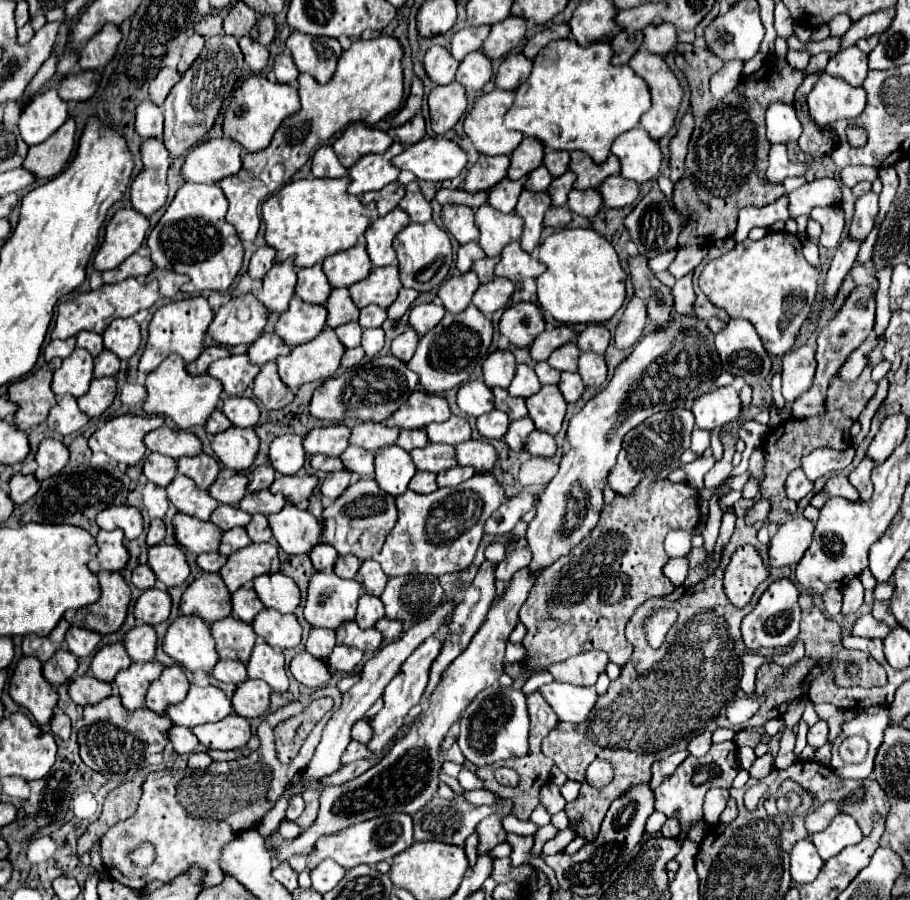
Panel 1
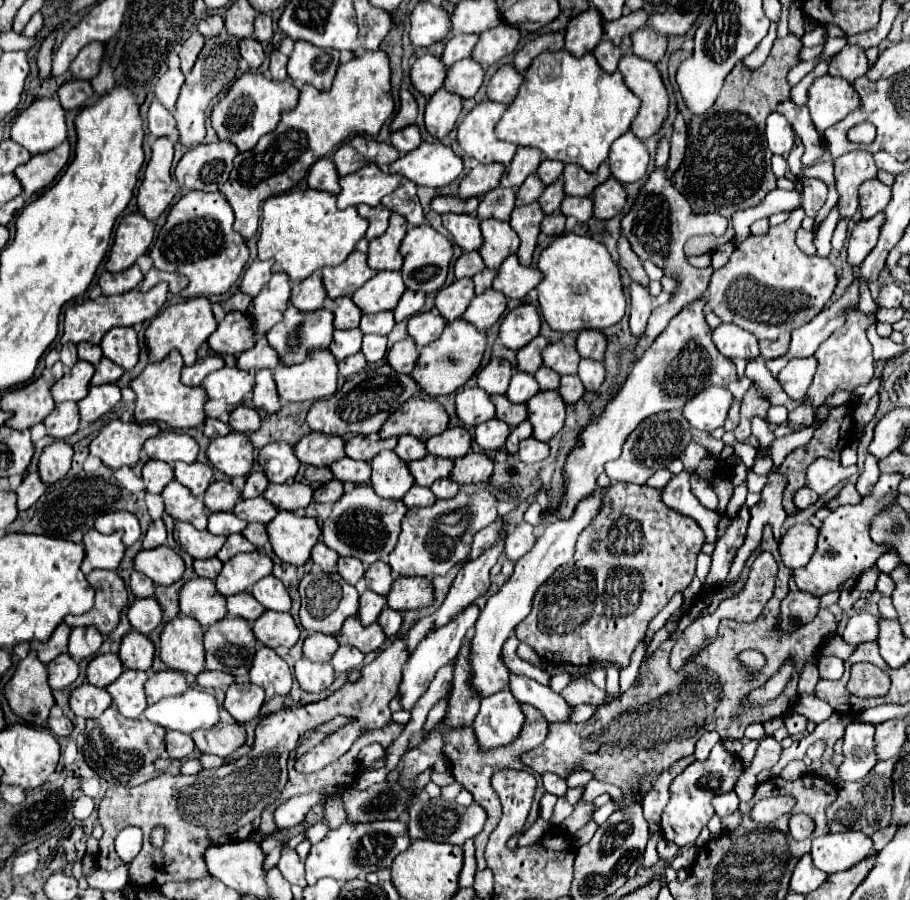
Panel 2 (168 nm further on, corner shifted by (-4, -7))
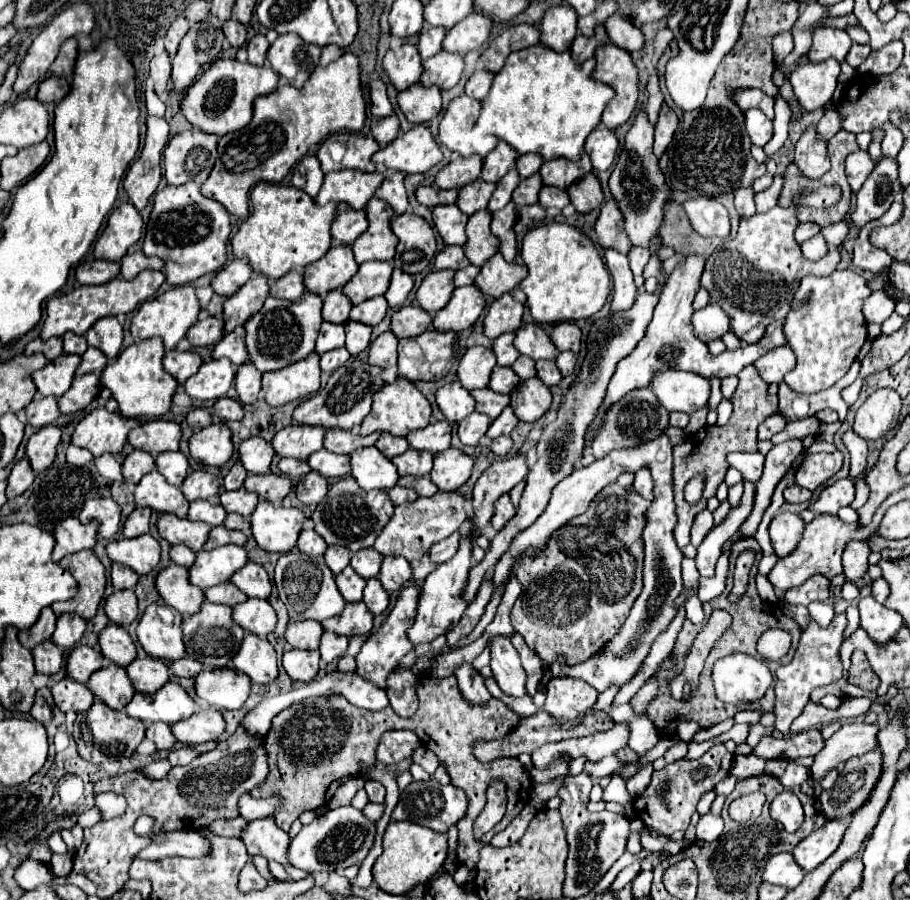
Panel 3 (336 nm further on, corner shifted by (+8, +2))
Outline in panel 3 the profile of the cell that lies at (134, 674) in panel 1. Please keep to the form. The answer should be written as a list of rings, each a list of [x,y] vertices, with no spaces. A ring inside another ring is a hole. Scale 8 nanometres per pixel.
[[[108,663],[100,671],[96,671],[90,677],[88,687],[114,711],[122,711],[136,693],[126,669],[114,663]]]

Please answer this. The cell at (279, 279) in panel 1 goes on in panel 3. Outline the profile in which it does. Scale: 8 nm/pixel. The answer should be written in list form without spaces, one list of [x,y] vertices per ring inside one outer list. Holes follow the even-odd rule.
[[[254,275],[250,277],[250,281],[246,285],[242,285],[242,289],[238,289],[238,293],[234,293],[230,299],[226,299],[224,303],[224,323],[226,323],[226,333],[234,331],[236,327],[246,325],[246,321],[250,317],[254,317],[266,297],[268,297],[268,279],[266,275]]]

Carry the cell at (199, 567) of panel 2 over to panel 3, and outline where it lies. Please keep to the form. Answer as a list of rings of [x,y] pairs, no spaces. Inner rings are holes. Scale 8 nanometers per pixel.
[[[176,545],[176,547],[172,547],[170,557],[172,557],[172,561],[174,561],[174,563],[178,563],[178,565],[182,565],[182,567],[190,569],[190,567],[194,565],[196,553],[194,553],[192,549],[186,549],[184,545]]]

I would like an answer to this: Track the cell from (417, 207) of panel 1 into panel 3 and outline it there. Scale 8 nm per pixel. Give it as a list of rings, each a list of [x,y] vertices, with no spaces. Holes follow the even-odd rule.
[[[384,171],[384,183],[378,187],[376,197],[390,203],[390,207],[394,209],[396,215],[402,215],[408,211],[408,199],[406,199],[406,191],[404,191],[404,173],[398,171]]]

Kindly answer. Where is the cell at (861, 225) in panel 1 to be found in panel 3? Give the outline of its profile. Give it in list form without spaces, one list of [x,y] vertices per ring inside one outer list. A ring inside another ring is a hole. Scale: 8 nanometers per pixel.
[[[866,151],[850,153],[846,159],[846,177],[852,187],[852,193],[858,193],[858,189],[864,185],[864,181],[870,177],[870,171],[874,169],[872,159]]]

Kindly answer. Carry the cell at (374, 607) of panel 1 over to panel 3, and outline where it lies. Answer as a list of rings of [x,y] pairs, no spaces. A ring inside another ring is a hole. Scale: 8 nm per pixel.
[[[350,565],[340,575],[336,575],[336,585],[348,603],[362,601],[362,591],[364,591],[366,581],[362,577],[358,577],[358,573],[354,573],[354,569]]]

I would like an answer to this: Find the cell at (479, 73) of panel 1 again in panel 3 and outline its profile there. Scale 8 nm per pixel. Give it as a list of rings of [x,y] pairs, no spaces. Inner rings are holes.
[[[442,51],[442,53],[426,59],[422,63],[422,67],[424,67],[422,85],[426,85],[426,87],[438,85],[440,89],[452,89],[462,77],[464,59],[460,53]]]

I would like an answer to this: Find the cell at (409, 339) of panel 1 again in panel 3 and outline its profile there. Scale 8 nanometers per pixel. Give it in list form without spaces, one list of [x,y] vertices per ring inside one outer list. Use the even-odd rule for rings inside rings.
[[[386,331],[374,339],[368,351],[368,361],[370,365],[378,367],[394,367],[396,365],[396,347],[398,347],[398,337],[392,331]]]

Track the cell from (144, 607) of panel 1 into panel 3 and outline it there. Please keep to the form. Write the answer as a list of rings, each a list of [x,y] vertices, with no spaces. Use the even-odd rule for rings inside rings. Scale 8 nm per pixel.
[[[114,591],[104,605],[108,619],[116,625],[130,625],[138,619],[138,597],[134,591]]]

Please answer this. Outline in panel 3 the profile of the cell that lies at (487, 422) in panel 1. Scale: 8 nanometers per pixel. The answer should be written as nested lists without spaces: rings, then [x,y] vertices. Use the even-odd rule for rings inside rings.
[[[470,413],[466,419],[462,419],[460,427],[458,427],[458,435],[460,435],[460,441],[464,445],[478,445],[480,437],[488,431],[490,427],[490,417],[486,417],[484,413]]]

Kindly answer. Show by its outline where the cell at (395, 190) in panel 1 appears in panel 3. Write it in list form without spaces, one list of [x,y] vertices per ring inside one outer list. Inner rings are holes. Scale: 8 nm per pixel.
[[[348,203],[338,205],[338,217],[332,223],[332,237],[340,243],[352,245],[358,235],[368,227],[368,217],[364,209],[352,209]]]

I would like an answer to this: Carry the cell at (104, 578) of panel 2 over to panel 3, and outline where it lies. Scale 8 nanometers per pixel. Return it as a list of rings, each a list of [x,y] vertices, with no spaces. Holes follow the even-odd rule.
[[[94,551],[74,553],[64,557],[60,565],[74,575],[78,581],[78,595],[72,601],[58,601],[52,605],[56,615],[64,613],[78,613],[86,621],[92,619],[98,611],[98,605],[104,597],[106,589],[106,569],[94,555]]]

